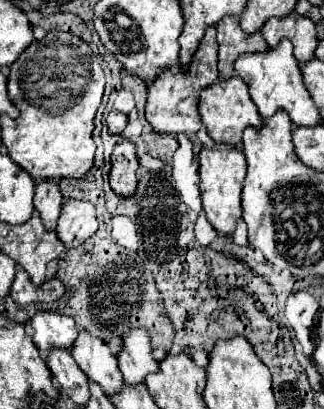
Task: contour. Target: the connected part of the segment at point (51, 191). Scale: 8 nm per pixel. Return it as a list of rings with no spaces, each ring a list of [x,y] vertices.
[[[55,180],[39,182],[35,186],[35,212],[43,220],[45,230],[55,230],[61,204],[63,204],[63,196]]]

